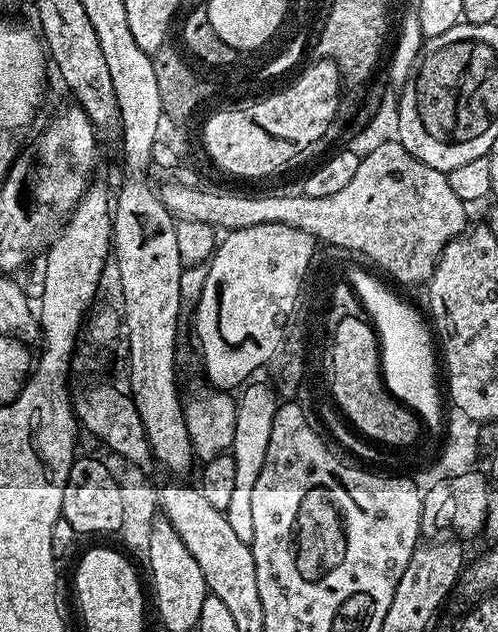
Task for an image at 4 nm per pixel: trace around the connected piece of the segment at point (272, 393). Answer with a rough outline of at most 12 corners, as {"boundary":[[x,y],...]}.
{"boundary":[[249,381],[236,398],[230,449],[234,493],[226,511],[238,540],[251,543],[250,492],[270,448],[278,395]]}

